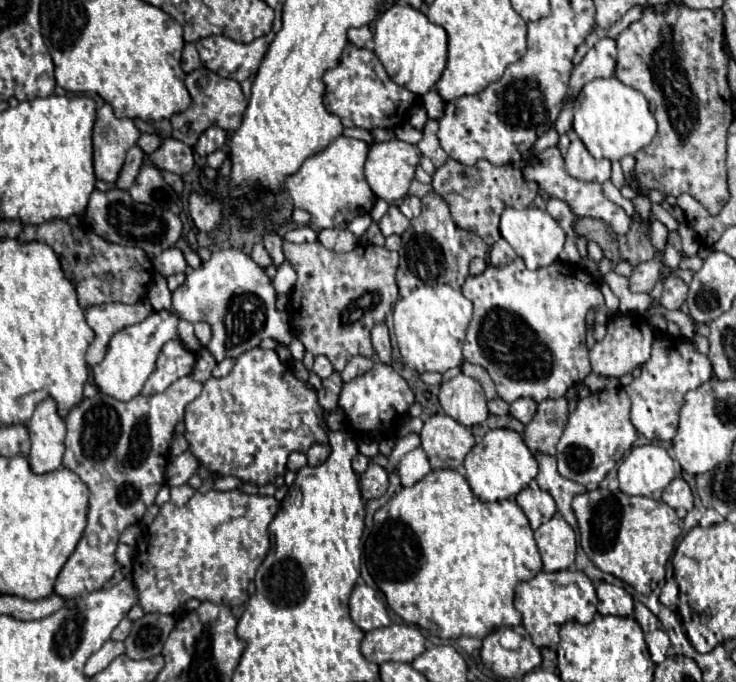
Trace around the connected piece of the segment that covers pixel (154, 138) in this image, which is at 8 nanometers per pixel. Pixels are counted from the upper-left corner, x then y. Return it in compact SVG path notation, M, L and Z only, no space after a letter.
M140 135L138 143L136 143L146 155L150 155L152 151L156 151L156 147L160 145L160 137L158 135Z

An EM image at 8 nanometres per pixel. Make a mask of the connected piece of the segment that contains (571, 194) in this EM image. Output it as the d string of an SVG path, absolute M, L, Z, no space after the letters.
M550 147L550 149L542 151L542 153L536 153L536 157L540 159L540 165L524 169L524 177L528 181L536 181L540 185L540 189L546 191L550 197L566 201L578 217L598 217L598 219L604 219L612 227L612 231L616 231L620 235L624 235L628 231L632 219L624 213L624 209L614 205L612 201L608 201L602 195L602 185L600 183L584 183L584 181L578 181L578 179L570 177L564 171L564 167L562 167L562 155L560 155L560 151L556 147Z

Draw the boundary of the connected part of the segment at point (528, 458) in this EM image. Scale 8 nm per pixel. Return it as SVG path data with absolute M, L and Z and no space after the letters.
M490 429L484 439L480 439L464 461L466 479L474 495L482 501L502 501L518 495L538 473L538 463L530 449L526 447L520 433L512 429Z

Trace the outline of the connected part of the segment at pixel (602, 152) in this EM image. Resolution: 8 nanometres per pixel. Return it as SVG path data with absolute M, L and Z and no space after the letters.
M598 77L586 83L574 101L574 131L586 145L592 157L620 159L634 155L640 147L646 147L656 135L656 121L648 109L644 95L632 87L626 87L616 77Z

